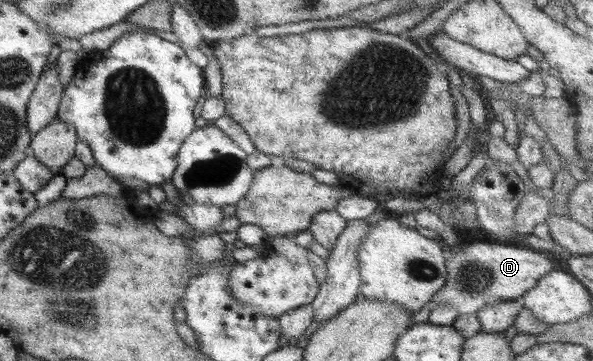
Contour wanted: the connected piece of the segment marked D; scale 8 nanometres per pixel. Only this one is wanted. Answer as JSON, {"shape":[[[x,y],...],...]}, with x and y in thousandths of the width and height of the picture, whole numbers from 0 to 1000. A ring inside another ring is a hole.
{"shape":[[[798,670],[779,676],[772,693],[754,701],[750,737],[755,751],[752,787],[735,809],[728,837],[715,845],[698,867],[700,895],[722,892],[723,867],[734,848],[762,845],[774,873],[803,873],[813,850],[833,834],[879,831],[884,812],[904,795],[909,770],[917,767],[938,740],[938,723],[914,695],[884,679],[857,679],[857,673]]]}

